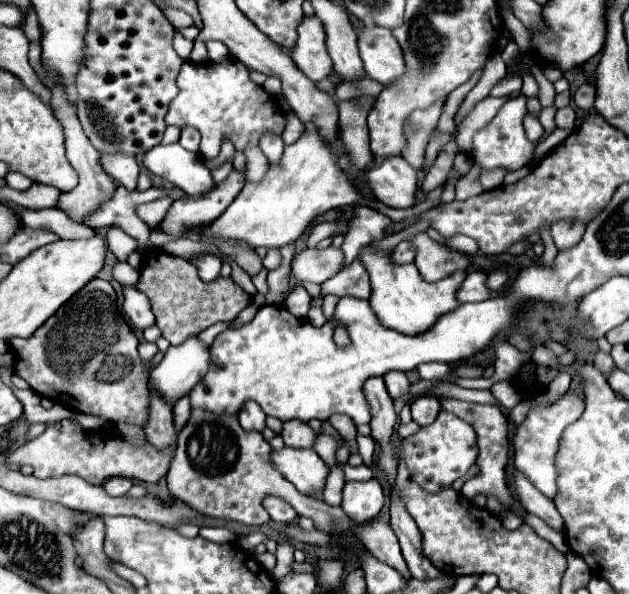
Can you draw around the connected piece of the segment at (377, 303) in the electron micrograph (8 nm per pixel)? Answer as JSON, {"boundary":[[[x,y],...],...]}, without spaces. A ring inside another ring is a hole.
{"boundary":[[[370,246],[360,250],[360,260],[368,268],[372,282],[370,306],[378,320],[392,330],[400,330],[402,334],[424,334],[424,330],[432,328],[432,322],[436,322],[440,314],[448,314],[448,310],[456,310],[456,306],[460,306],[458,290],[466,278],[466,272],[462,270],[442,278],[440,282],[424,282],[414,264],[394,266],[390,262],[390,254],[376,252]]]}

